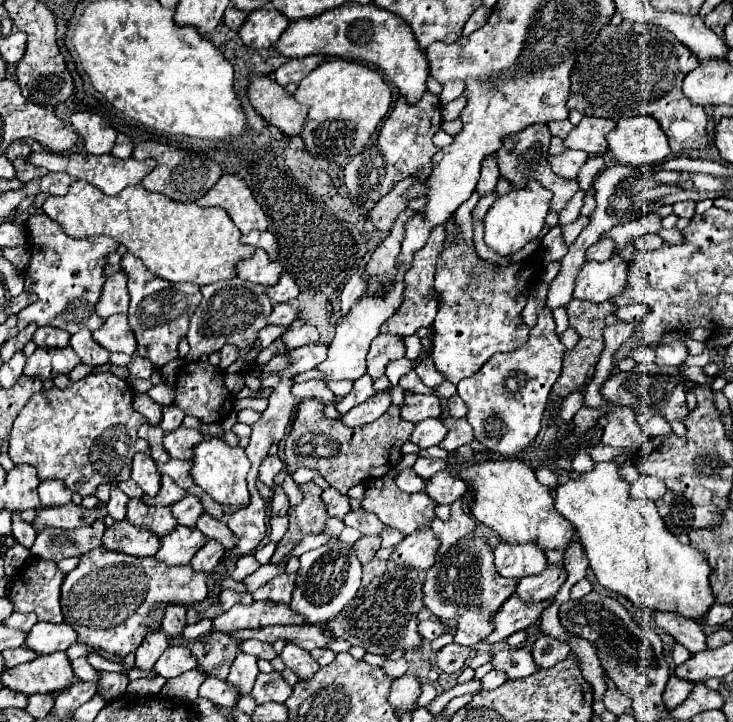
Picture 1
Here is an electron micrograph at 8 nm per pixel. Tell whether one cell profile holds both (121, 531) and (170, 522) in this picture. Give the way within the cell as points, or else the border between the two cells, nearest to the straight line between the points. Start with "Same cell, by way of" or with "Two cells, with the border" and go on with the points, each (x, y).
Two cells, with the border (126, 519), (130, 524), (133, 524), (134, 526), (140, 528), (145, 528), (147, 531), (155, 532), (160, 537)

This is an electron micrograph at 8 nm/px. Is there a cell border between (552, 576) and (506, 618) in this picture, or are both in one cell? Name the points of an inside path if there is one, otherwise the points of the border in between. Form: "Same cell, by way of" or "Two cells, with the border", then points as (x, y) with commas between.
Two cells, with the border (516, 593), (518, 596), (520, 596), (522, 600), (524, 600), (525, 603), (539, 603), (540, 600), (547, 600), (548, 598), (555, 597)

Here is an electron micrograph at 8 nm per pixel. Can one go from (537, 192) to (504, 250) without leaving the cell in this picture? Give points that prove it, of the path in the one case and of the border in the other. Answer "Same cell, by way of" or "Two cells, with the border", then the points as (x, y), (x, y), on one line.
Same cell, by way of (528, 203)

